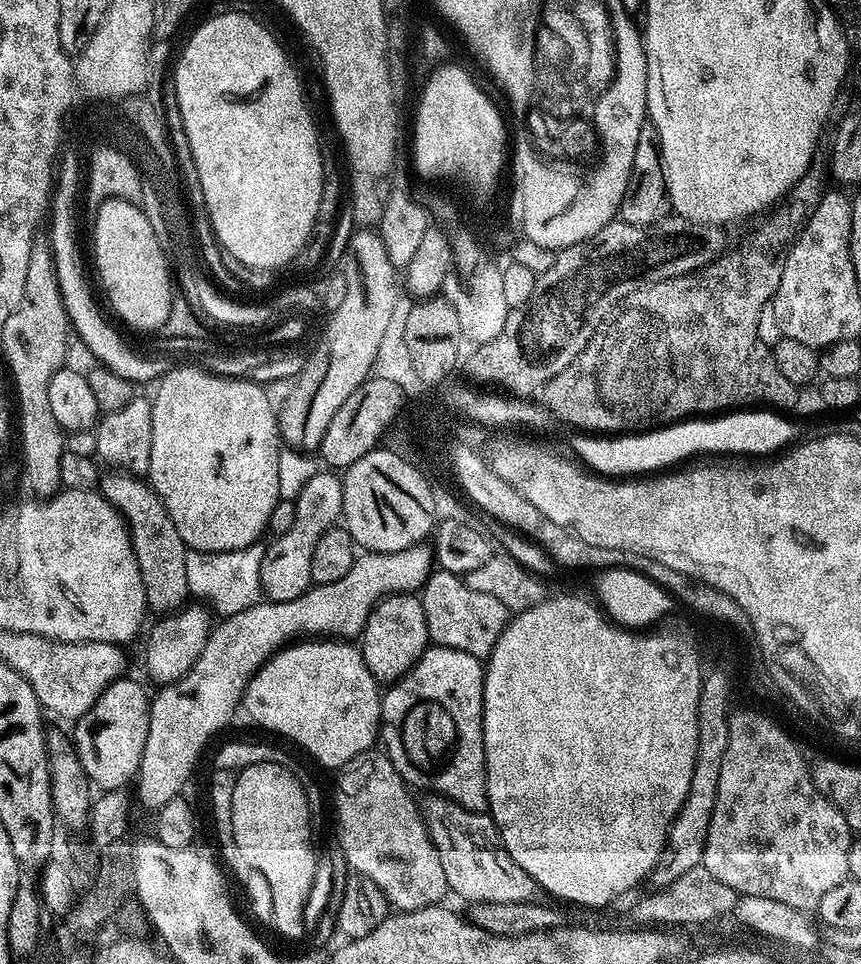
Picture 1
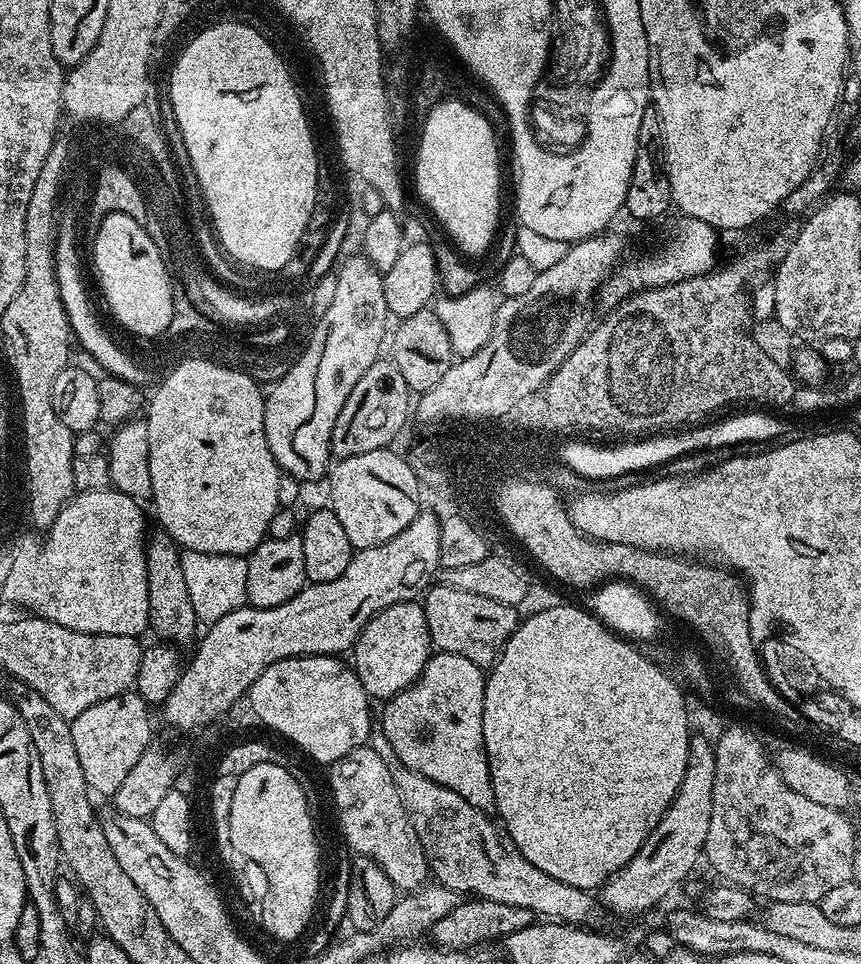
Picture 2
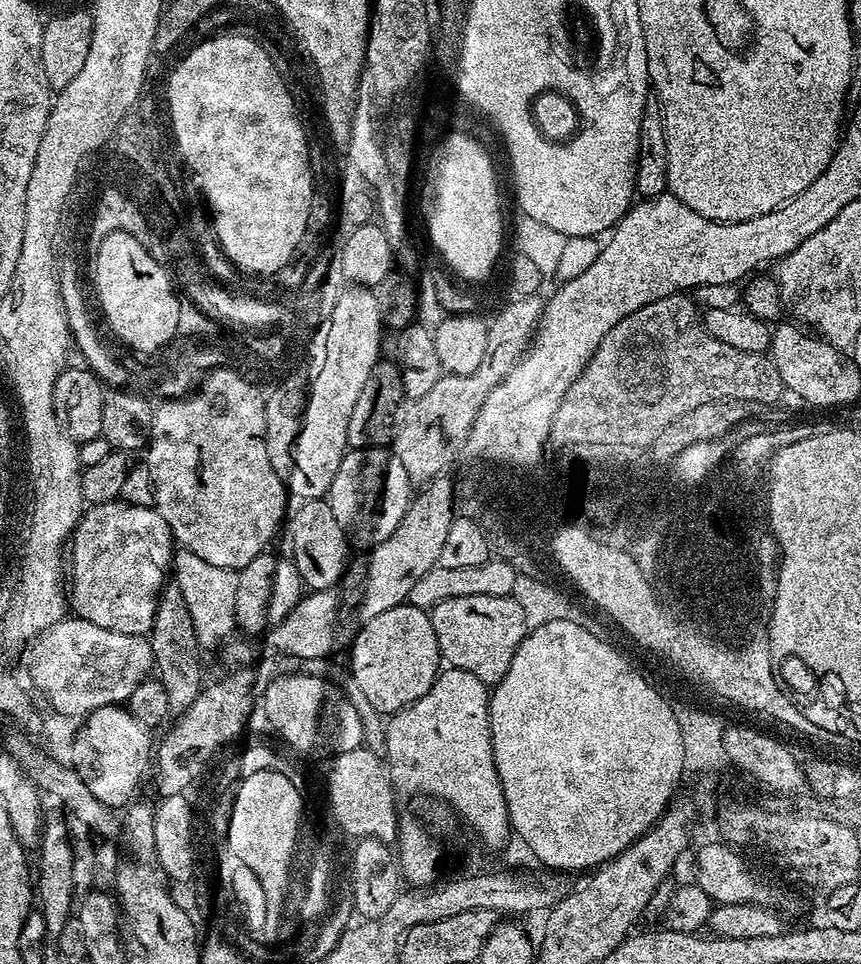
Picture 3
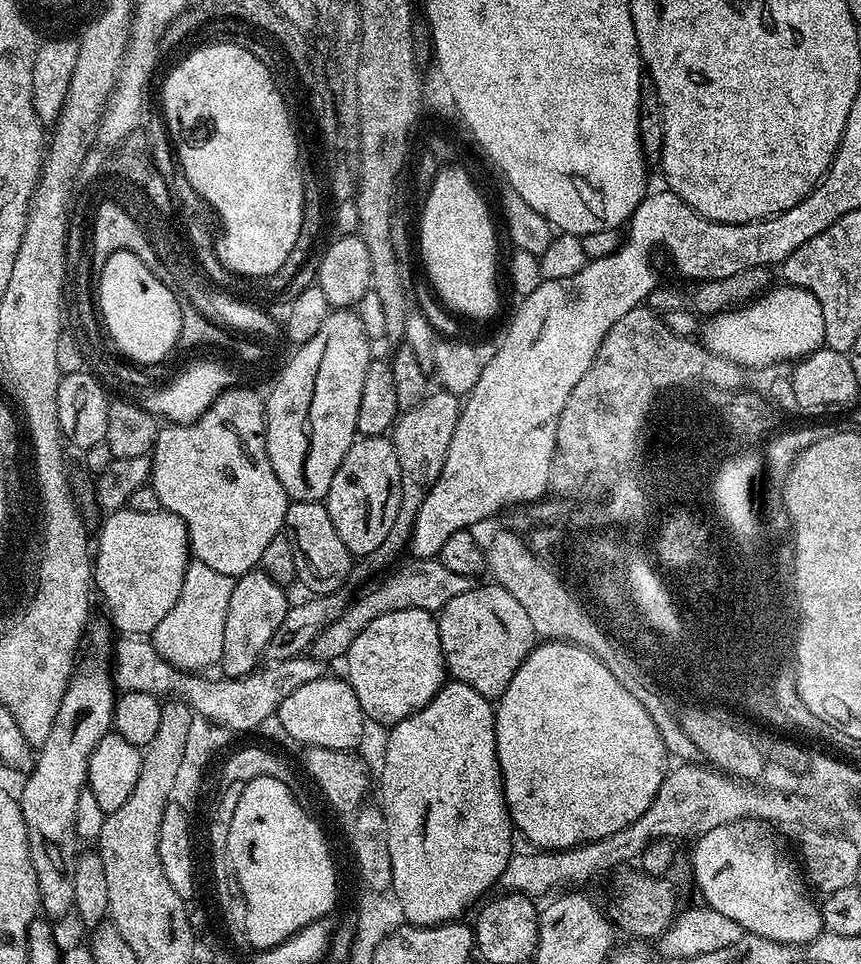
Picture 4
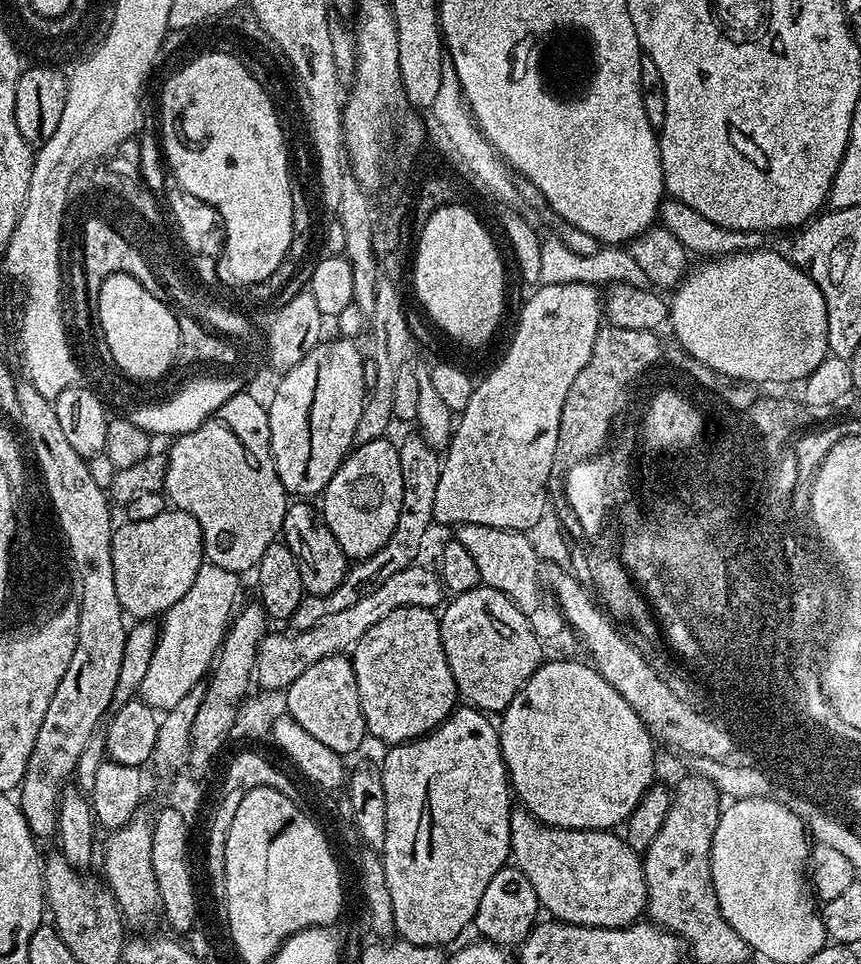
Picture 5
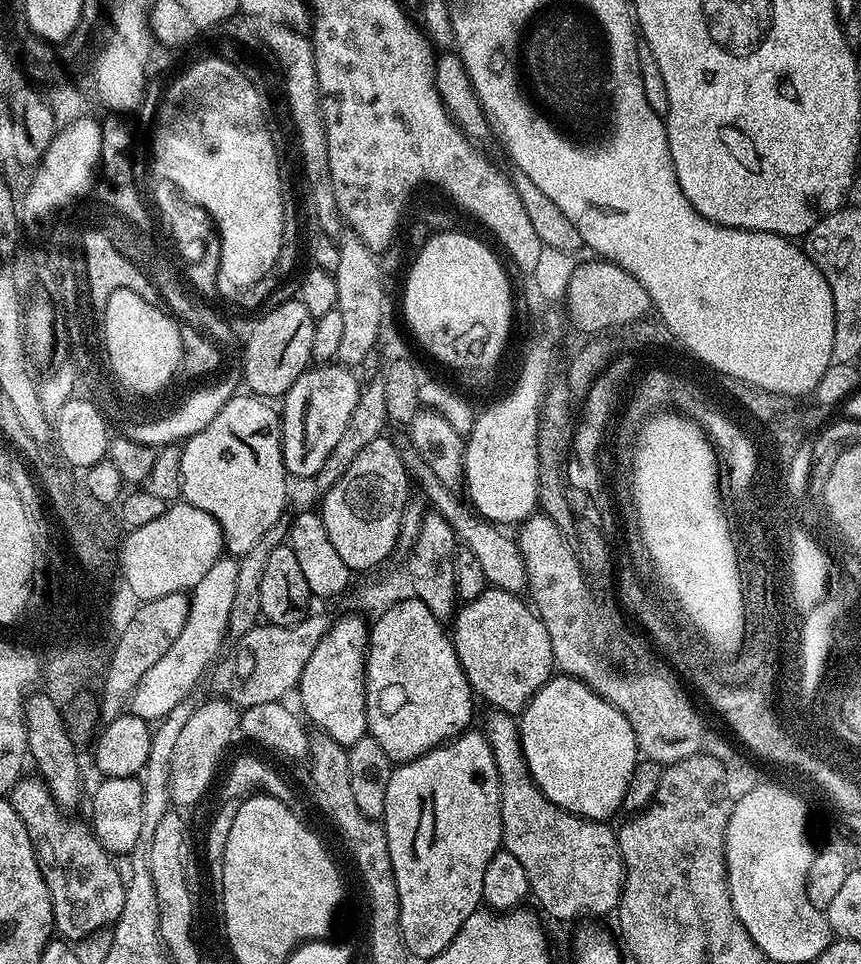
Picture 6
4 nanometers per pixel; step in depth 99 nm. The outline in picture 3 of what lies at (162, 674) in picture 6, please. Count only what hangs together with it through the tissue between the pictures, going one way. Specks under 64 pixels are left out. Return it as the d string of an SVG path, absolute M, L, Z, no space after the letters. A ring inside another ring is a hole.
M183 550L173 555L171 571L174 573L174 583L178 590L182 590L182 598L190 610L194 634L201 649L219 649L237 631L234 597L238 594L238 571L222 566L210 566L210 562L198 558L198 554Z

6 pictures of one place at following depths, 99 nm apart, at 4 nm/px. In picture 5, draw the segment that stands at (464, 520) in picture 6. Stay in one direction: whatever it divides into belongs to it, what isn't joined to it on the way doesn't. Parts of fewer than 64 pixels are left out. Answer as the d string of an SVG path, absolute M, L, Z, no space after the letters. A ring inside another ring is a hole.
M462 524L455 529L454 539L462 542L462 546L466 546L466 550L469 551L470 558L474 558L474 562L478 566L481 585L498 590L513 600L518 606L518 610L522 610L522 614L526 614L534 634L549 653L575 653L572 651L578 648L576 631L572 629L564 616L555 594L542 579L542 572L540 576L542 559L535 552L529 537L523 531Z

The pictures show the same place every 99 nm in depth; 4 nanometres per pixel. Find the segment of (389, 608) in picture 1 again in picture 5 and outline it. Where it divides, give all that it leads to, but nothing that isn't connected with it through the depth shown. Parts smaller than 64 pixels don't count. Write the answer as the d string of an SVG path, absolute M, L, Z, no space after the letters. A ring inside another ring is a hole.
M410 606L386 614L382 622L370 626L366 634L351 649L350 659L358 682L358 698L362 706L364 721L368 727L367 735L381 740L384 746L404 744L408 740L417 740L427 732L433 732L458 704L458 693L454 674L446 662L440 637L440 617L433 609Z

